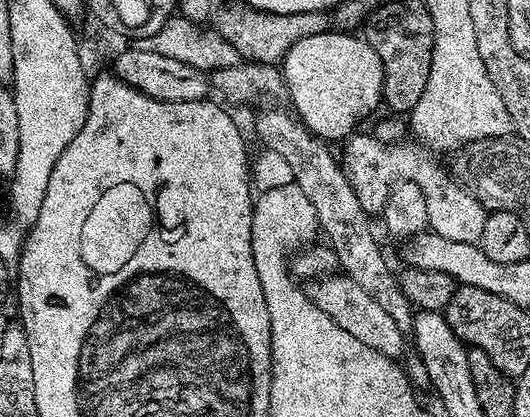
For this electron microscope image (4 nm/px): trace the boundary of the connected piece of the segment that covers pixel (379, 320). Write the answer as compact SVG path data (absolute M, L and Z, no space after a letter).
M337 272L321 277L319 280L309 281L306 293L312 303L318 304L319 310L326 318L332 318L334 324L338 324L338 328L346 328L346 332L350 332L354 340L362 340L366 348L374 348L374 352L382 352L387 358L393 360L405 357L405 331L400 330L398 324L394 324L394 319L359 284L354 284L354 280L350 280L347 274Z

